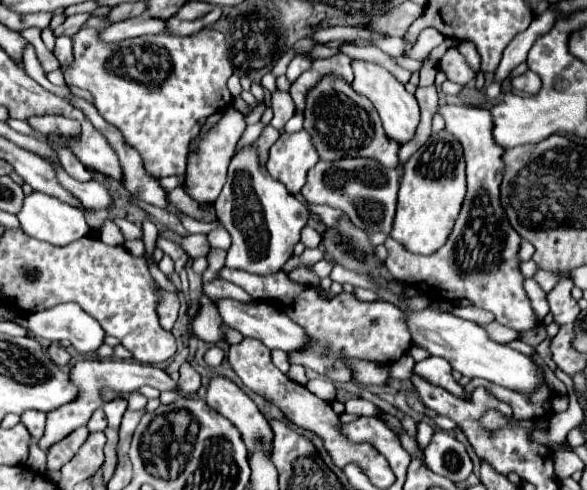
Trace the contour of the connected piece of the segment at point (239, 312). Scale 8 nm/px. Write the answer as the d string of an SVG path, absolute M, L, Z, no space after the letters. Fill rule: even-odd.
M223 298L223 302L217 302L217 308L219 308L223 322L229 328L239 330L247 338L261 340L271 350L279 348L279 350L291 352L291 350L299 350L301 346L307 344L303 328L297 326L295 322L291 322L291 318L287 318L277 306L271 306L269 302L235 302L233 298Z

